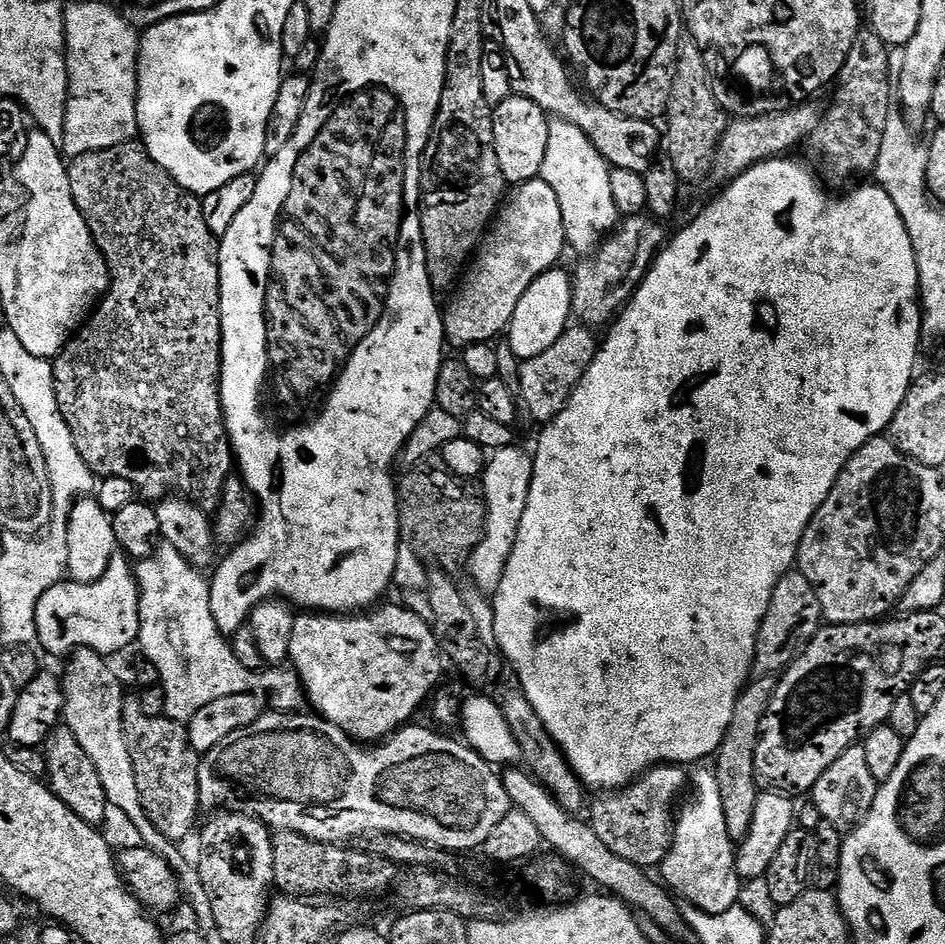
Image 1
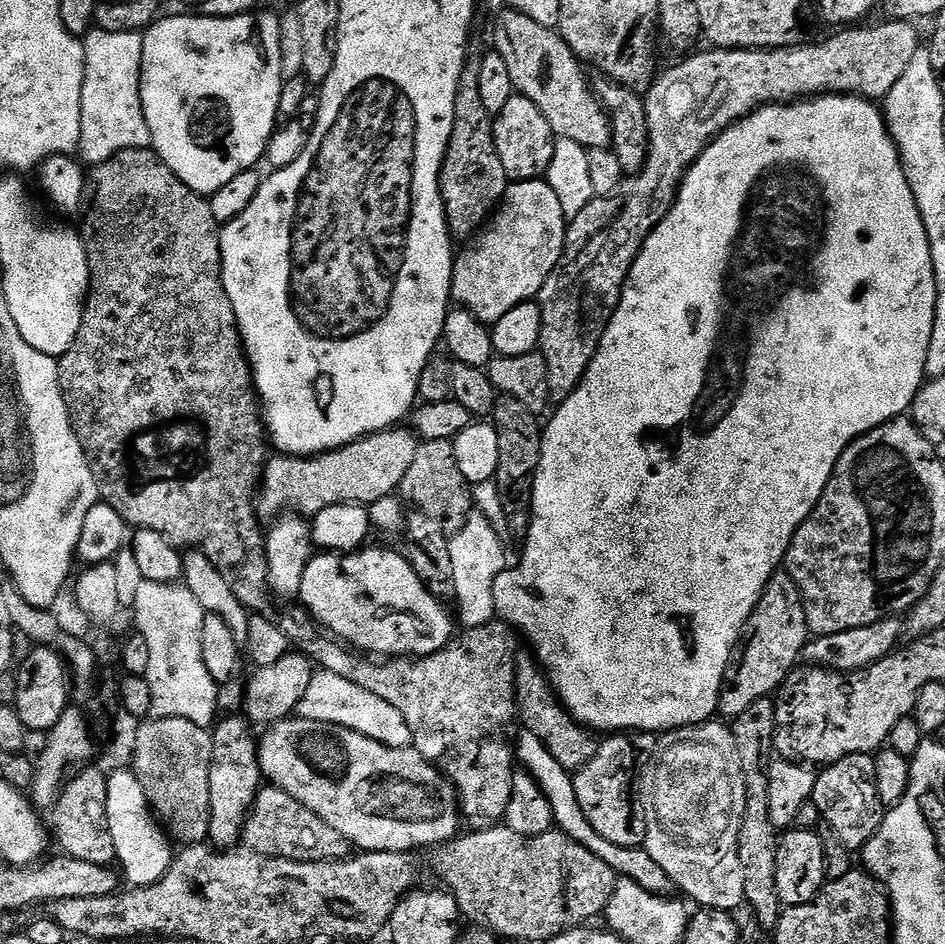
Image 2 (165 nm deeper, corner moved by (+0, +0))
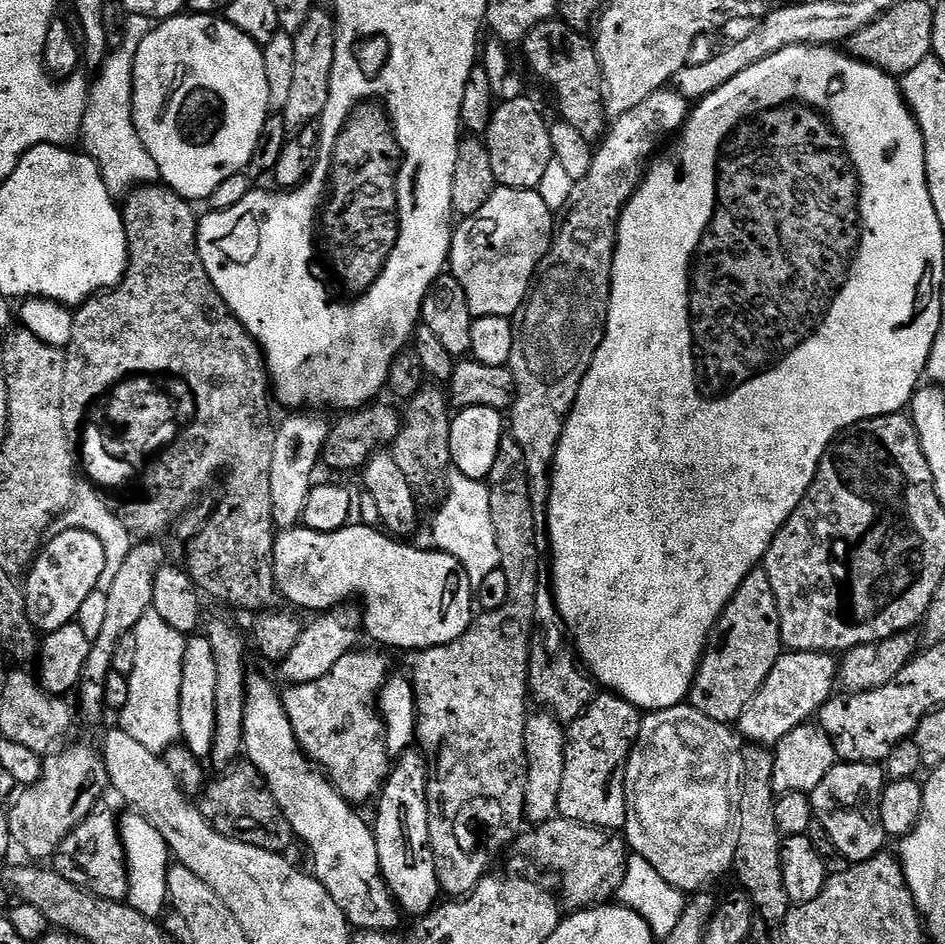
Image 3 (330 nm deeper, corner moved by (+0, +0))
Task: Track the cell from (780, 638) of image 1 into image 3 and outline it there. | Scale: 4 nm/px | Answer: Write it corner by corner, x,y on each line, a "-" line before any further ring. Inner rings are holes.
758,566
744,579
742,586
738,586
734,598
720,615
720,621
712,627
692,684
692,707
714,718
714,722
735,725
746,706
750,706
754,694
762,690
762,682
770,678
770,670
774,670
781,651
780,611
774,586
770,586
770,578
763,567

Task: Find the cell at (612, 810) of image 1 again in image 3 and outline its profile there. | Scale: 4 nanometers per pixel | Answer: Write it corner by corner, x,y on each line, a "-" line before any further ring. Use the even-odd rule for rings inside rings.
600,694
567,729
566,770
558,813
566,820
579,820
591,828
623,829
628,817
626,766
632,748
640,739
641,709
615,694

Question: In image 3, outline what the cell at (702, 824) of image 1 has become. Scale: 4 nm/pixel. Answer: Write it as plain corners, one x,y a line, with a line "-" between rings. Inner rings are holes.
688,702
647,713
640,721
640,739
626,766
628,817
622,835
629,849
650,862
666,882
682,893
711,889
715,880
733,871
736,862
743,782
744,748
741,737
729,725
714,722

